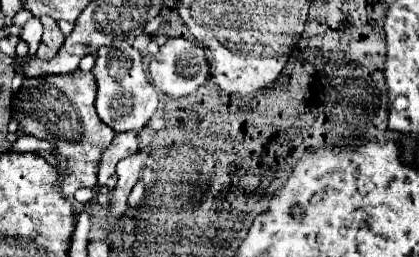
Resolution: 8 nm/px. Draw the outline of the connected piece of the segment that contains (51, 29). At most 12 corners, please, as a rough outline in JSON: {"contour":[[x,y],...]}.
{"contour":[[40,17],[44,25],[38,59],[52,59],[64,45],[54,19]]}

